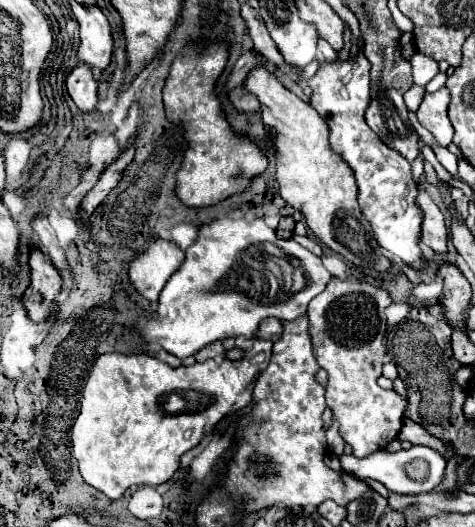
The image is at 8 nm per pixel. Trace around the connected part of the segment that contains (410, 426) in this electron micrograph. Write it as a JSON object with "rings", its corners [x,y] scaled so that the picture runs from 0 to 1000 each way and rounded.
{"rings":[[[851,793],[851,808],[846,808],[846,816],[842,816],[842,824],[838,824],[838,835],[859,835],[859,839],[867,839],[867,843],[893,843],[893,846],[909,846],[909,850],[918,850],[918,854],[926,854],[931,861],[935,861],[935,869],[952,869],[952,858],[947,858],[947,850],[939,850],[922,831],[914,831],[914,827],[905,827],[884,805],[876,805],[876,801],[867,801],[867,797],[859,797],[859,793]]]}

